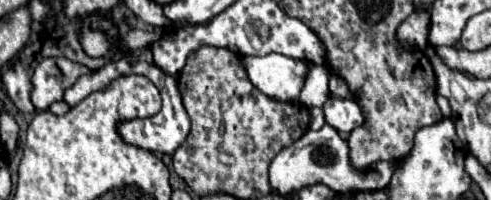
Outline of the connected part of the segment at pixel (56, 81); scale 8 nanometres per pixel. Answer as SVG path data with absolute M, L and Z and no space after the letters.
M45 58L33 74L33 104L37 110L47 110L53 102L63 98L65 92L65 84L63 84L63 72L59 70L55 58Z

